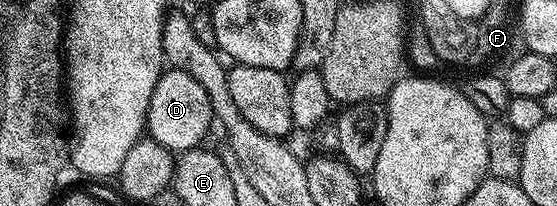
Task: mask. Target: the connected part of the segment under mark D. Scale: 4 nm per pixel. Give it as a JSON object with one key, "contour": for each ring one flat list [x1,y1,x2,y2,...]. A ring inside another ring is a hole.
{"contour":[[167,68,162,78,156,83,156,91,152,91,152,99,148,103,145,132,160,147,177,155,186,149,197,149,203,144,210,124,216,118,212,111,212,103,208,99,208,91,192,75,179,69]]}

